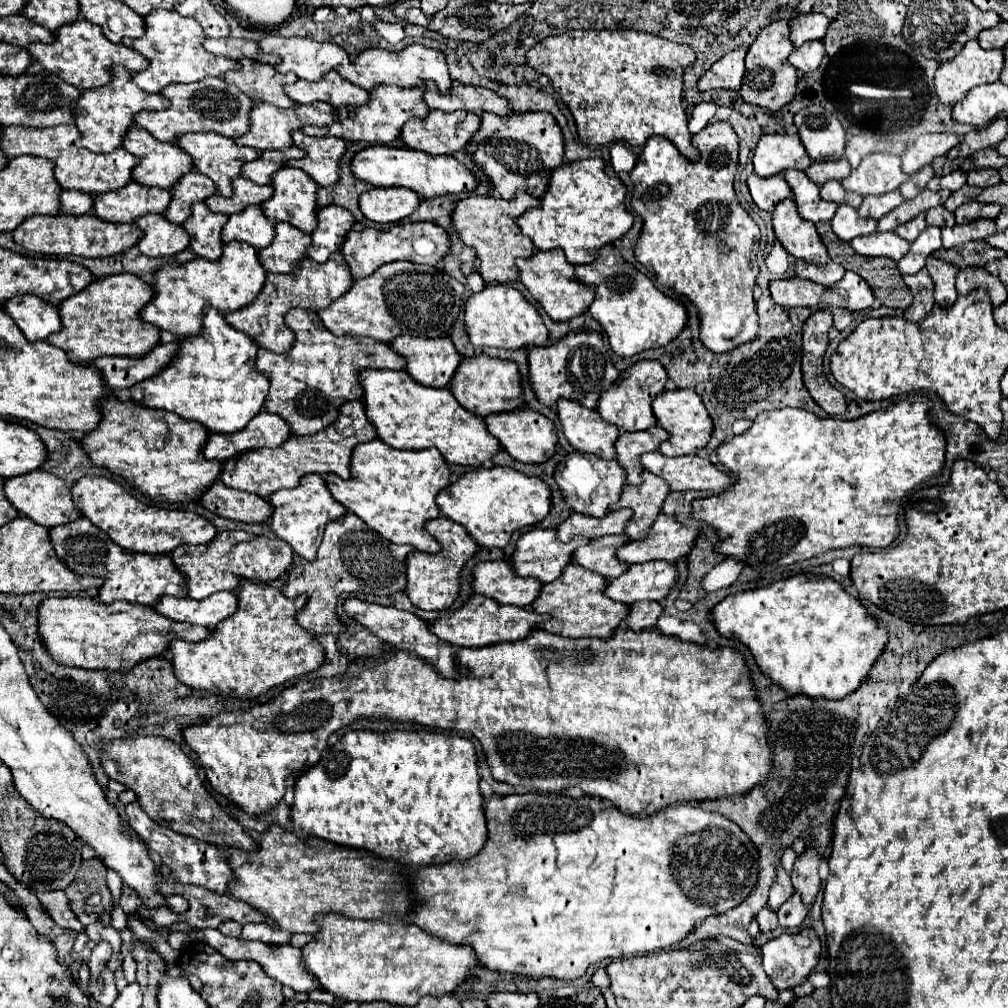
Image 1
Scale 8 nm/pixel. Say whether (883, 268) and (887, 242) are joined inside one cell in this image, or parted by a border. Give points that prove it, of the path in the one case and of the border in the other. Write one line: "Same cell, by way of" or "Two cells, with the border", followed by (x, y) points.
Two cells, with the border (850, 242), (850, 246), (853, 248), (853, 251), (857, 252), (859, 255), (865, 257), (886, 257), (892, 259), (894, 262), (897, 262)

